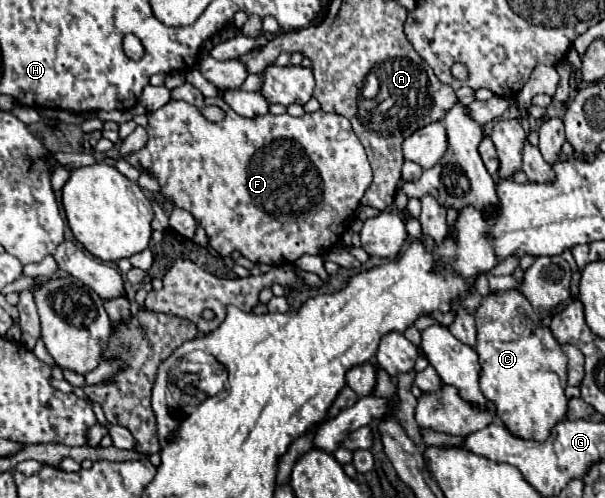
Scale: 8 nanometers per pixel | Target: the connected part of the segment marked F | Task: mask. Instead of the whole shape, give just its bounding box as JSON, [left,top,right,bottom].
[125,98,373,266]

